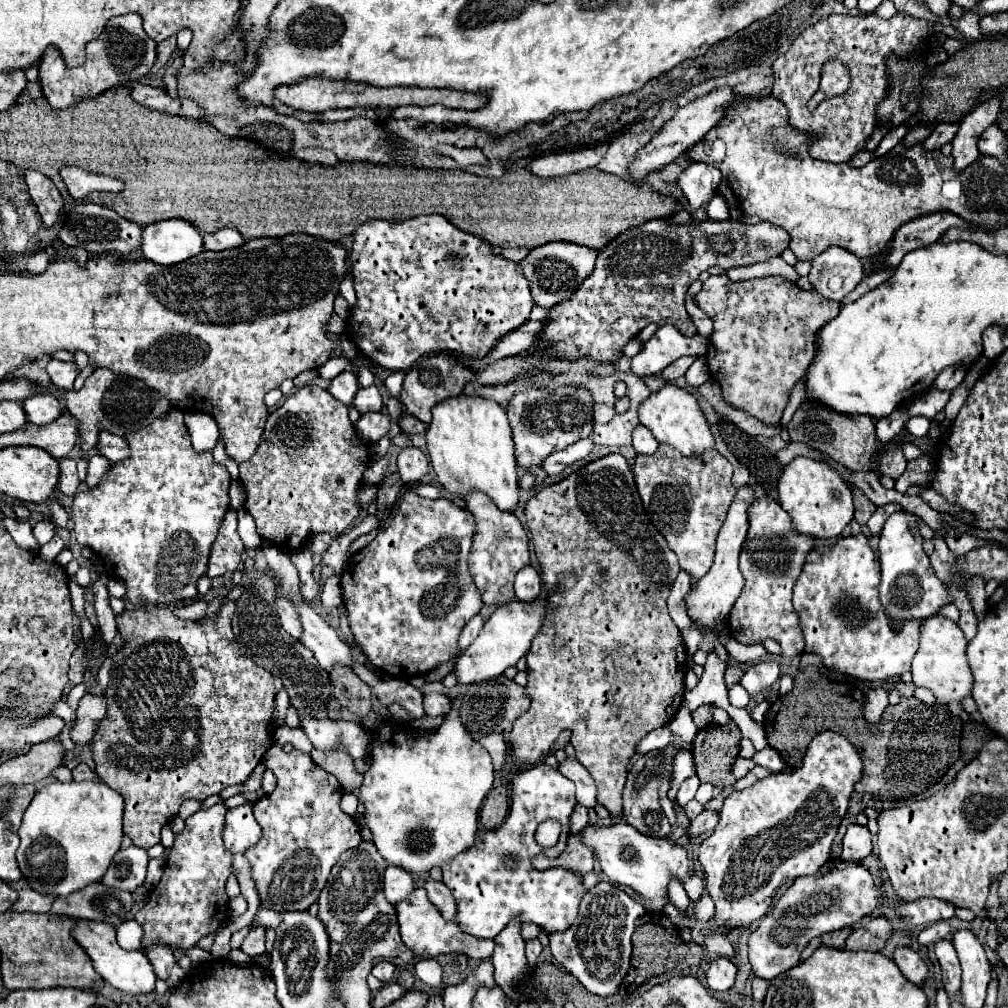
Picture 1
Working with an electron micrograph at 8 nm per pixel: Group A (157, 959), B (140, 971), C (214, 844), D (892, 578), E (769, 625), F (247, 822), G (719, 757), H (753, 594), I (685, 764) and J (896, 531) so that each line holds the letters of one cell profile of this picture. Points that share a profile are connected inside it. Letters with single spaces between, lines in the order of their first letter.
A
B
C
D J
E H
F
G
I

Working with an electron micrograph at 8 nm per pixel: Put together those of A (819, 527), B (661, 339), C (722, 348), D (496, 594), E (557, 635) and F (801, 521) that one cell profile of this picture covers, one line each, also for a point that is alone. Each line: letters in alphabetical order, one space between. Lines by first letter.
A F
B
C
D
E

